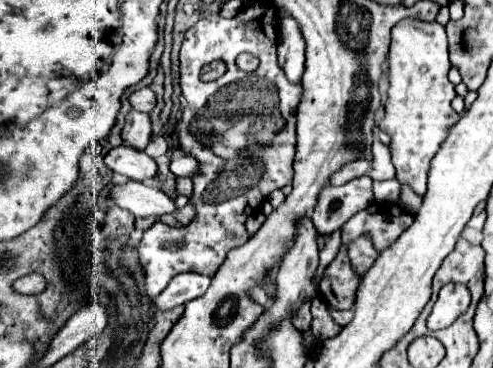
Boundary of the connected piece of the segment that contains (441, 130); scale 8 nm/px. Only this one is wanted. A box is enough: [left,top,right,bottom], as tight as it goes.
[379,19,459,195]

